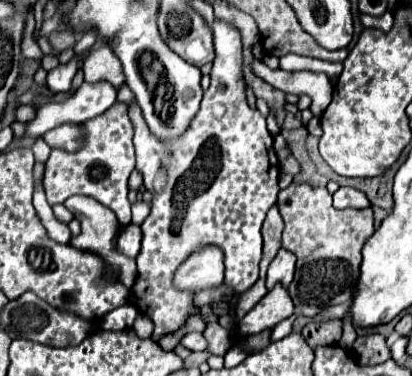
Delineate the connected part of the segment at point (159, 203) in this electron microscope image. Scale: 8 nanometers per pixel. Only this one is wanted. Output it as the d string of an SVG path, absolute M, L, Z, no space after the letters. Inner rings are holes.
M219 19L213 21L211 25L213 29L213 43L215 43L215 61L213 61L213 69L209 73L211 77L211 85L209 89L203 93L203 99L201 99L201 107L195 115L195 119L191 119L191 127L187 127L187 131L183 135L179 135L179 139L167 139L167 141L161 141L157 139L155 135L151 135L151 131L147 131L147 123L143 119L142 111L137 105L133 103L131 109L129 109L129 119L135 127L135 149L137 149L137 169L141 171L143 175L143 185L145 189L153 189L153 177L155 173L159 171L159 167L165 167L167 173L169 173L169 181L167 181L167 189L163 195L155 195L153 199L153 209L151 209L151 215L141 223L141 229L143 229L143 243L141 243L141 251L137 255L137 281L135 285L131 287L131 295L129 295L129 303L135 305L145 317L149 317L153 321L153 335L151 339L157 343L161 337L169 335L169 333L175 333L179 331L187 321L189 317L197 315L199 313L199 305L195 303L193 299L193 291L179 291L175 285L173 285L173 275L177 271L177 267L183 263L183 259L187 259L187 255L193 255L195 251L207 247L207 245L215 245L219 249L223 249L225 253L225 285L229 285L235 293L243 293L247 291L259 277L259 261L261 261L261 249L263 249L263 239L261 239L261 225L263 225L263 219L267 215L267 211L277 203L277 193L279 193L279 187L277 187L277 175L279 175L279 159L275 155L275 149L273 149L273 137L271 133L267 131L265 127L265 117L257 111L253 111L249 105L247 105L247 99L245 99L245 85L243 85L243 61L241 61L241 35L239 31L235 31L235 27L231 27L231 23L223 23Z

